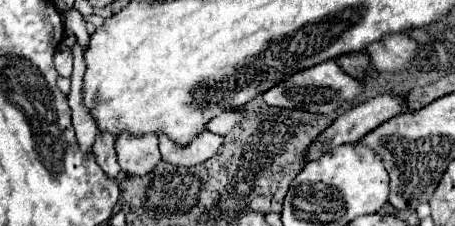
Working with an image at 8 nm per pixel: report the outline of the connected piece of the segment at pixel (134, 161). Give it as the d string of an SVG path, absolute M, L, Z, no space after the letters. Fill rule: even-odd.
M121 131L115 151L119 155L119 165L127 175L145 175L161 161L157 135L153 133L133 135L129 131Z

